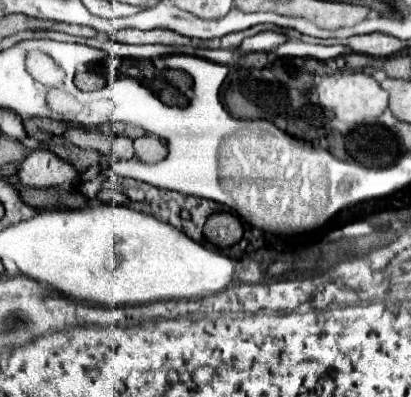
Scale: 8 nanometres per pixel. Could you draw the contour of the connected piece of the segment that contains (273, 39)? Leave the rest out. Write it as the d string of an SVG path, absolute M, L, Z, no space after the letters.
M260 32L252 38L244 38L240 44L240 54L250 54L250 52L270 52L276 46L284 44L286 36L276 34L276 32Z

